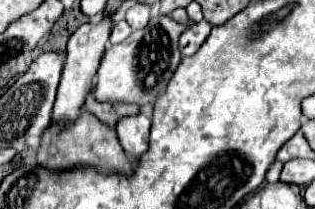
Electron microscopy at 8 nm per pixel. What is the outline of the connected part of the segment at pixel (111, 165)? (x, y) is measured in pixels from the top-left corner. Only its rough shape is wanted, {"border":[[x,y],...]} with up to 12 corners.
{"border":[[93,113],[43,131],[37,163],[129,173],[115,129]]}

